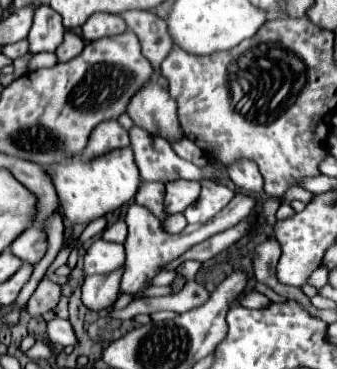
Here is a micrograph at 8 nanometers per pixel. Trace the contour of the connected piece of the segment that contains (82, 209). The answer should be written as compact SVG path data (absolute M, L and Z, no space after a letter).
M113 149L105 155L99 155L89 161L65 161L65 163L53 163L49 169L51 181L55 185L61 213L67 217L73 225L87 225L127 201L131 201L137 193L137 187L141 183L139 169L135 167L133 151L127 149Z

